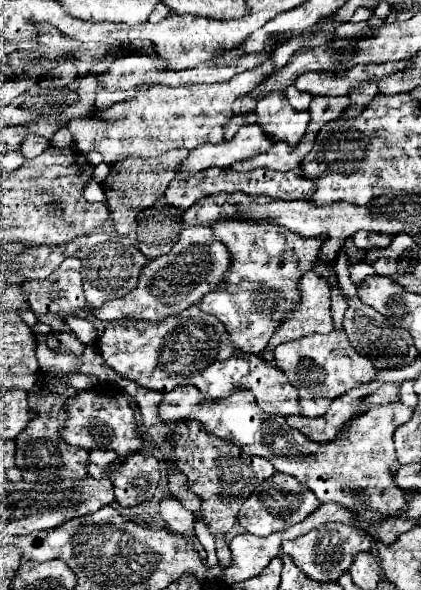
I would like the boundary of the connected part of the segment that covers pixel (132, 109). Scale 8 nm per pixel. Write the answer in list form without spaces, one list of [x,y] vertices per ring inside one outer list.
[[[266,55],[262,65],[238,73],[224,83],[188,85],[176,89],[156,85],[138,93],[134,99],[114,103],[112,107],[94,111],[86,117],[76,117],[68,123],[68,129],[82,153],[98,151],[108,165],[126,157],[154,157],[170,149],[194,151],[204,143],[222,143],[224,127],[234,117],[232,103],[240,95],[252,93],[270,75],[274,75],[274,61],[272,55]]]

